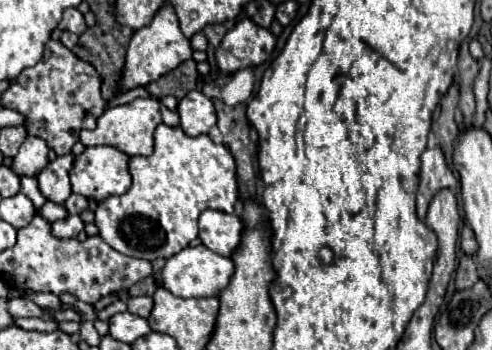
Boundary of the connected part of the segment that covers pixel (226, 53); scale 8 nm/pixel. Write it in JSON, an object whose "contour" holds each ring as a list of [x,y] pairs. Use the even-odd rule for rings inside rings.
{"contour":[[[241,19],[215,51],[217,71],[231,75],[247,67],[257,67],[271,57],[273,47],[275,37],[269,29],[255,25],[251,19]]]}

